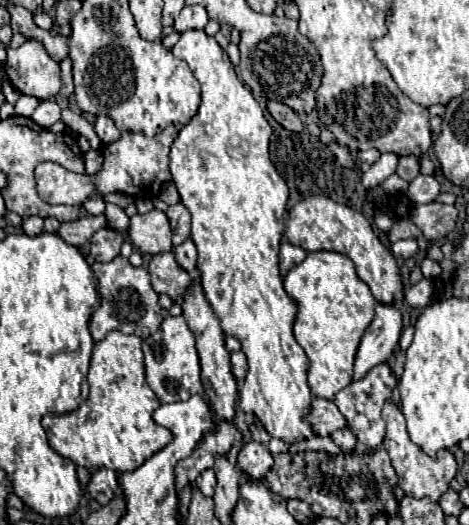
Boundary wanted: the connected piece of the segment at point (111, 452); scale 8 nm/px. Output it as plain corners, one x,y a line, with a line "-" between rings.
109,331
103,341
95,343
87,381
89,397
79,409
63,415
47,413
43,417
49,445
59,455
89,471
107,467
117,473
125,473
141,467
173,439
169,429
159,427
151,419
151,413
161,403
145,381
141,339
137,335

